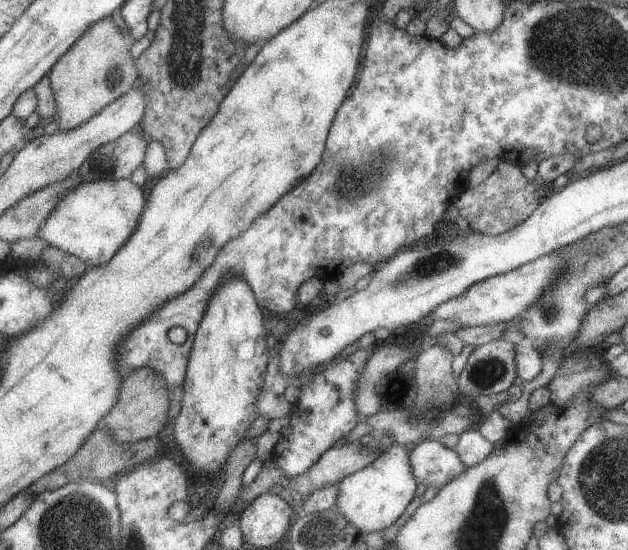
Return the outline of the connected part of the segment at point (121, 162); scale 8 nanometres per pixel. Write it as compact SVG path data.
M138 128L126 132L86 158L80 168L80 179L92 183L132 177L134 171L144 165L149 142Z

